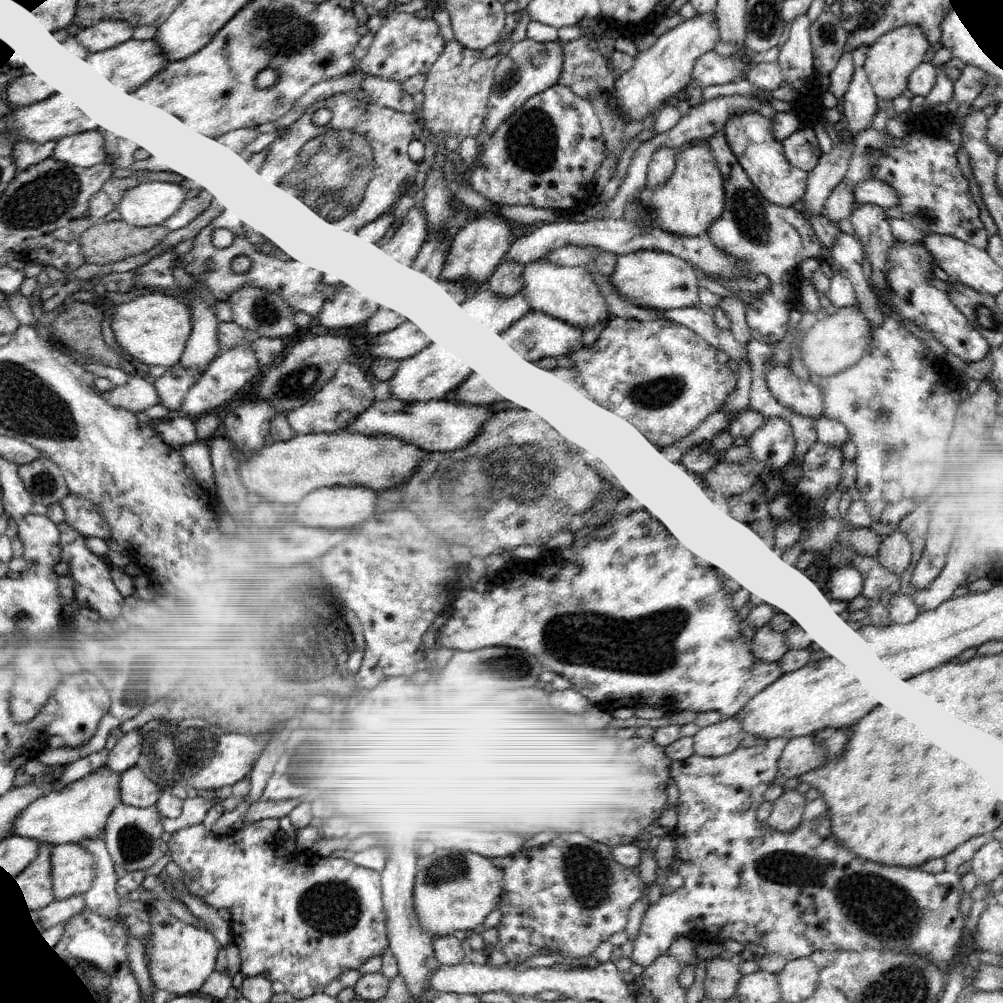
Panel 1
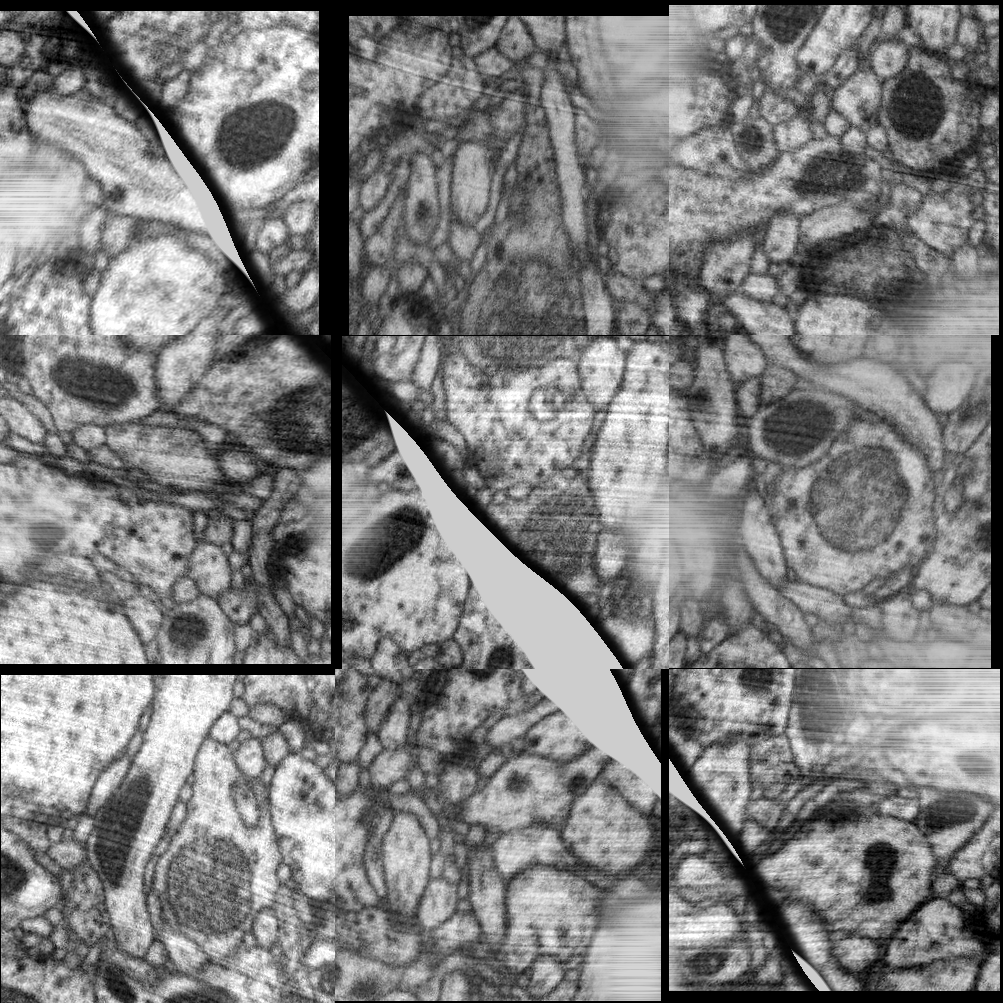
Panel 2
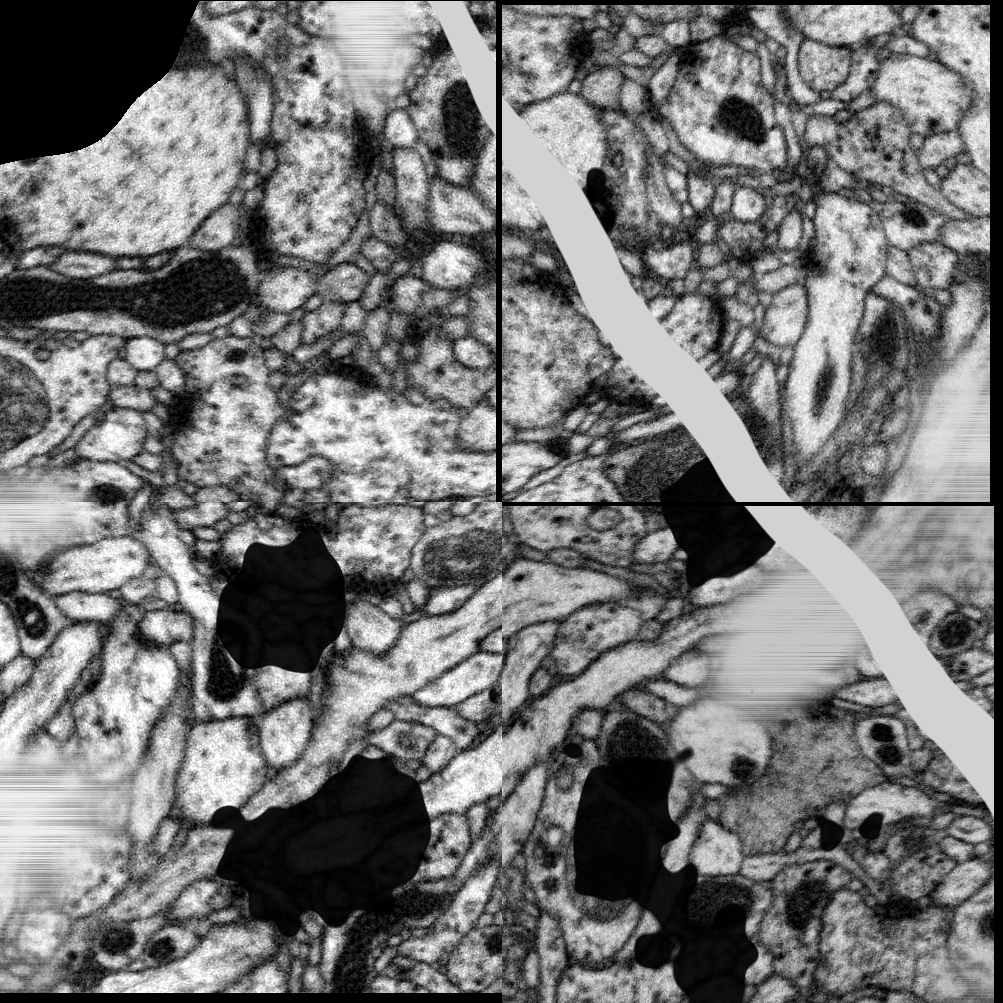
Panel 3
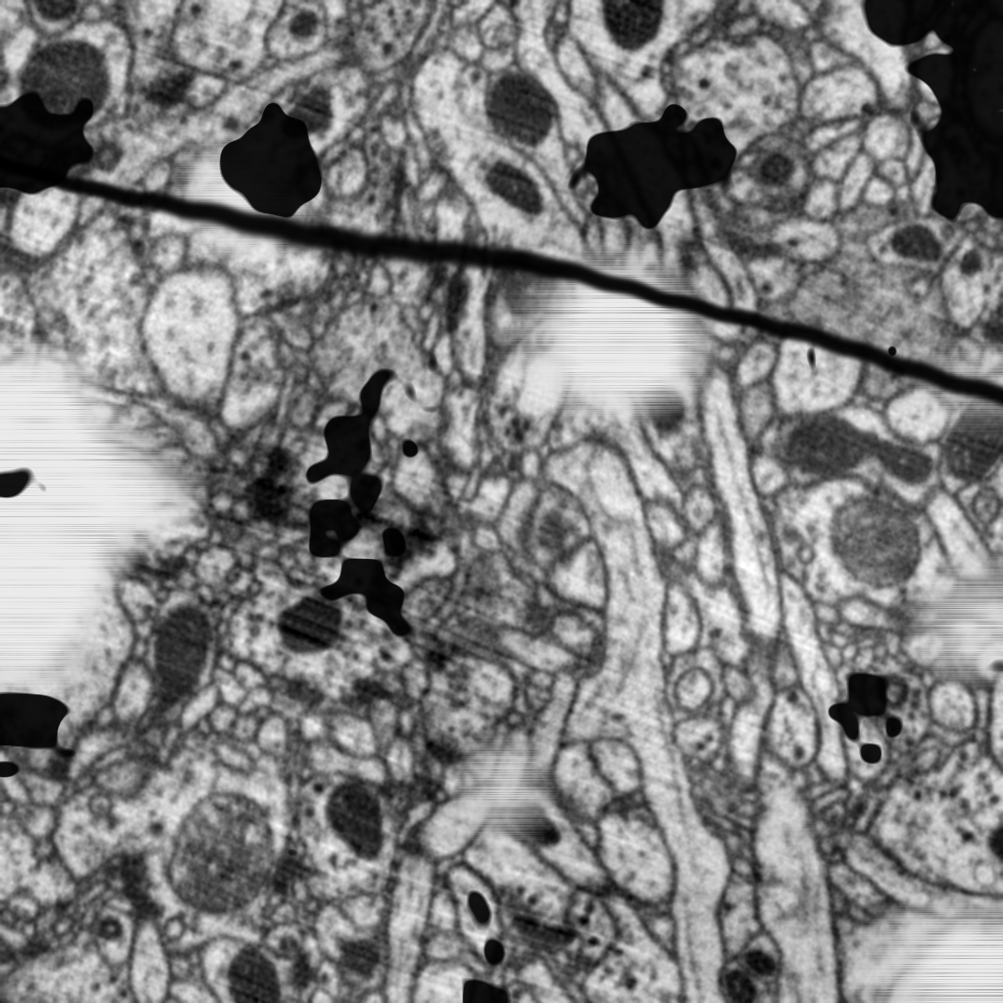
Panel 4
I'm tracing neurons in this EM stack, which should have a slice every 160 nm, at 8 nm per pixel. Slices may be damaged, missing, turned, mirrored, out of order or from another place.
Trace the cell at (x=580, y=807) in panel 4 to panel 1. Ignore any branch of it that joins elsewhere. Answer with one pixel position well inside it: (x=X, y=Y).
(x=655, y=278)

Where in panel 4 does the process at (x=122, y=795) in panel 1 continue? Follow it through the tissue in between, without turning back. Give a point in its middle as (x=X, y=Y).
(x=500, y=25)

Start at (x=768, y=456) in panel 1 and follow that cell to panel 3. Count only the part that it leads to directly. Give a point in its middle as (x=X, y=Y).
(x=212, y=511)

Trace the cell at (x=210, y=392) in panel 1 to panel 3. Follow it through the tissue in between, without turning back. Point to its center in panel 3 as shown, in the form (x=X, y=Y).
(x=691, y=670)

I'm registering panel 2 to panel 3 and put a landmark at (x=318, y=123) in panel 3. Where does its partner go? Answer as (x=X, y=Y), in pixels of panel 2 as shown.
(x=62, y=509)

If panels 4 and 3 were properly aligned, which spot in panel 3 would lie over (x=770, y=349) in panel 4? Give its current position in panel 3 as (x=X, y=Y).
(x=691, y=696)

